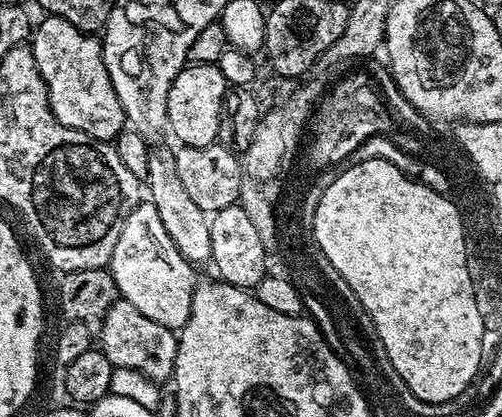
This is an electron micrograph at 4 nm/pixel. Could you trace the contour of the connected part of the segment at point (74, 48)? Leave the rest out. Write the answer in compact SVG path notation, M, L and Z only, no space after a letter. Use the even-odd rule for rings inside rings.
M50 16L34 27L33 37L29 45L37 60L37 68L47 85L47 95L51 111L56 120L65 124L65 128L85 132L97 142L111 142L119 137L125 129L125 119L121 100L117 100L117 92L113 92L113 80L109 80L109 72L103 59L103 44L95 34L87 34L84 30L73 28L69 20L61 20Z

